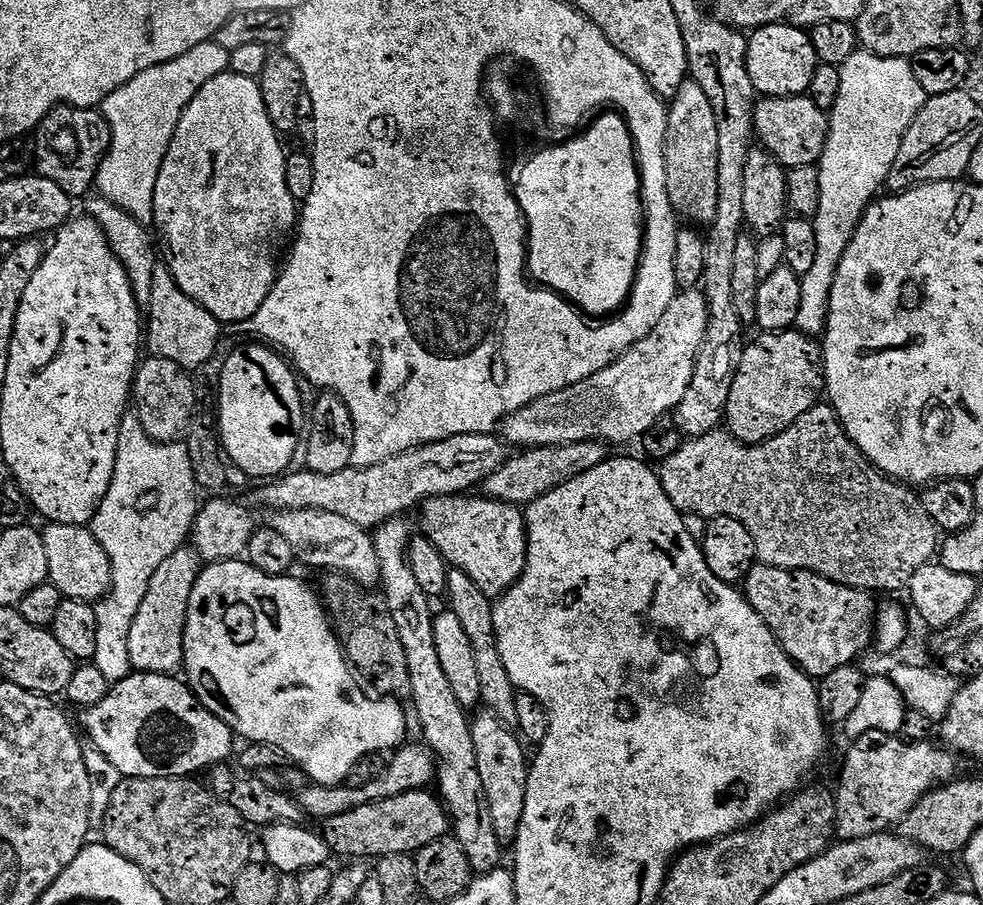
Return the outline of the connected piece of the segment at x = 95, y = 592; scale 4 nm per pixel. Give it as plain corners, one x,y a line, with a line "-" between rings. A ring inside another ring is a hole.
49,523
47,527
43,529
42,537
48,563
48,580
60,591
61,597
85,602
105,599
110,590
112,568
96,537
87,527
78,524

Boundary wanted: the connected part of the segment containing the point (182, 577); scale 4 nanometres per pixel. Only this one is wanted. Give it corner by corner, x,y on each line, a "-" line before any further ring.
187,547
170,554
170,558
166,558
166,562
154,570
128,635
128,658
135,671
172,674
177,671
176,667
181,667
184,659
184,618
188,614
192,585
201,571
201,561

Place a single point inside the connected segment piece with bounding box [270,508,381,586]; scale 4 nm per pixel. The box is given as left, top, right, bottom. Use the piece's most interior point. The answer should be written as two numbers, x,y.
319,539

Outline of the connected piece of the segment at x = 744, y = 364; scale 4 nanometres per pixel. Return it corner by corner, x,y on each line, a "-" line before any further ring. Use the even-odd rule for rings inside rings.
799,330
787,332
766,332
757,335
757,340
745,343
742,358
735,365
735,376
732,378
730,392
736,392
736,400
748,408
748,416
744,420
756,420
756,416
764,416
764,424
748,424
748,432
764,432
764,436
748,436
749,446
762,446
772,440
780,432
786,431
802,414
816,407
821,399
824,387
824,370
822,367
822,348
813,337
804,335

